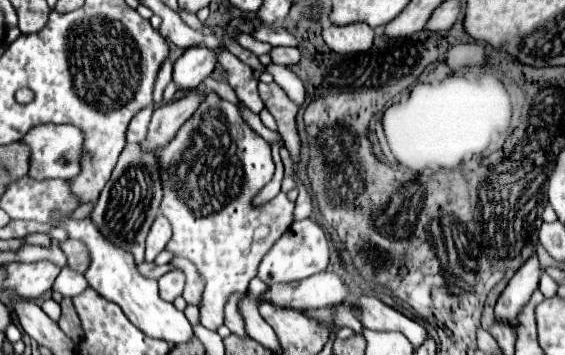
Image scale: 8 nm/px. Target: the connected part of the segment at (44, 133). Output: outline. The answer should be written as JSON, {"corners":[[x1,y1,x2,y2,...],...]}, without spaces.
{"corners":[[40,124,34,126,22,140,30,148,30,170,28,176,34,176,34,180,46,180,46,178,74,178,80,172,80,152,84,136,74,126,56,126,56,124]]}

